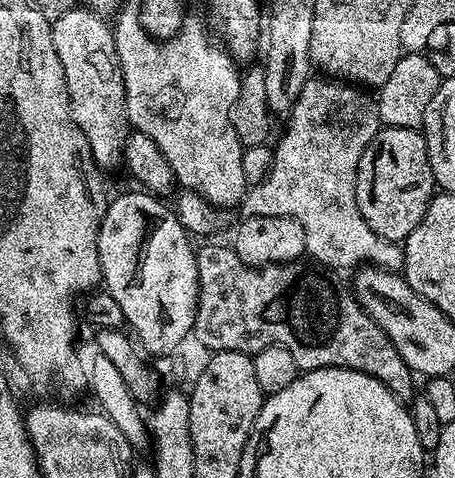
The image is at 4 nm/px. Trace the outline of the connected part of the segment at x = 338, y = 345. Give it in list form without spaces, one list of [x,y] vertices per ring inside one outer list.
[[[199,245],[197,259],[197,283],[199,298],[195,312],[194,340],[199,340],[207,351],[241,351],[252,355],[270,345],[289,347],[300,370],[352,369],[377,379],[398,401],[410,402],[415,393],[416,374],[401,359],[395,344],[377,327],[357,298],[352,286],[342,272],[327,265],[312,263],[307,259],[281,263],[280,265],[246,265],[227,245]]]

